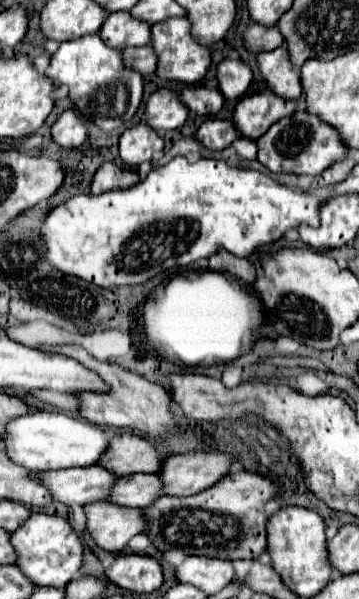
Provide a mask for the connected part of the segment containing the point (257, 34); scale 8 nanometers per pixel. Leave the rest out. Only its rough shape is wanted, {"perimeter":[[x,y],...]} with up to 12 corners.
{"perimeter":[[251,24],[243,48],[259,54],[283,46],[277,28]]}

